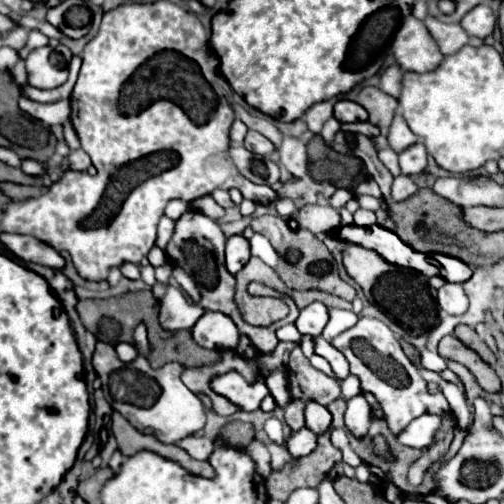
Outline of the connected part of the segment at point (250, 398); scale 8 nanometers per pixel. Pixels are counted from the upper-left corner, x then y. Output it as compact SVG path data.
M236 371L227 372L220 375L219 378L215 378L211 382L211 388L221 390L217 394L227 396L233 404L237 404L243 410L259 410L261 400L269 394L265 378L259 372L255 372L255 382L253 384L245 382Z

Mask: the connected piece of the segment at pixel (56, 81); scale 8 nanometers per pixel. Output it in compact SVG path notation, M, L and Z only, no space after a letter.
M43 46L29 52L29 56L25 58L31 86L41 90L51 90L67 82L67 74L69 74L67 68L55 68L51 64L51 52L53 52L51 46Z

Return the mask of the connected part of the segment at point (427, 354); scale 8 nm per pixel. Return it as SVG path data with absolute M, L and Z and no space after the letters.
M423 350L421 352L421 366L429 368L429 370L435 370L435 372L441 372L441 370L447 368L447 362L445 362L445 358L439 352Z

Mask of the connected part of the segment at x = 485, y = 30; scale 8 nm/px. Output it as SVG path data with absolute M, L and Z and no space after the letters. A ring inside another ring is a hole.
M479 4L475 6L473 10L469 10L463 18L461 18L461 28L469 34L469 36L477 36L477 38L485 38L485 36L491 36L493 34L493 28L495 28L495 14L489 6L485 4Z

